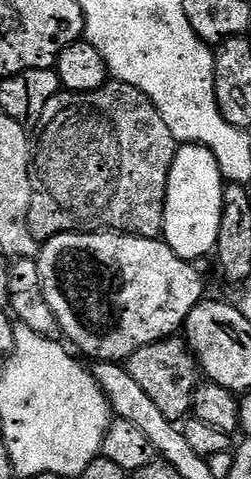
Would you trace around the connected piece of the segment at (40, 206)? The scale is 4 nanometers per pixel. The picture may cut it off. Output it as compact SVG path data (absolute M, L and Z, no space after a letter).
M108 80L104 86L89 92L73 94L60 92L45 104L45 112L37 123L39 130L39 142L34 143L33 157L31 160L31 199L29 200L29 232L33 232L35 239L40 244L47 242L58 234L69 232L118 232L120 234L132 234L138 238L159 238L163 233L163 221L165 220L165 204L167 203L167 185L169 184L169 172L173 168L177 143L173 132L169 132L169 124L161 120L161 112L133 84Z

